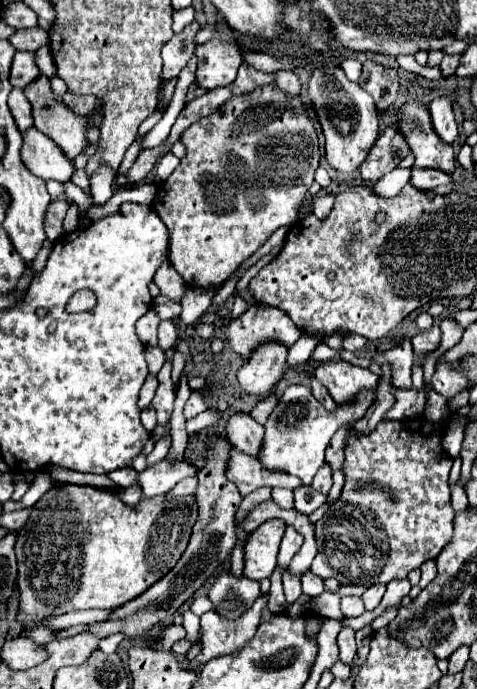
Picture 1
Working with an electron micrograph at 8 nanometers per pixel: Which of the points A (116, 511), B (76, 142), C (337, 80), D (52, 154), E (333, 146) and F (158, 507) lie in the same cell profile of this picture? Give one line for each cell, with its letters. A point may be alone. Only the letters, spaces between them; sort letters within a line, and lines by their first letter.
A F
B
C E
D

